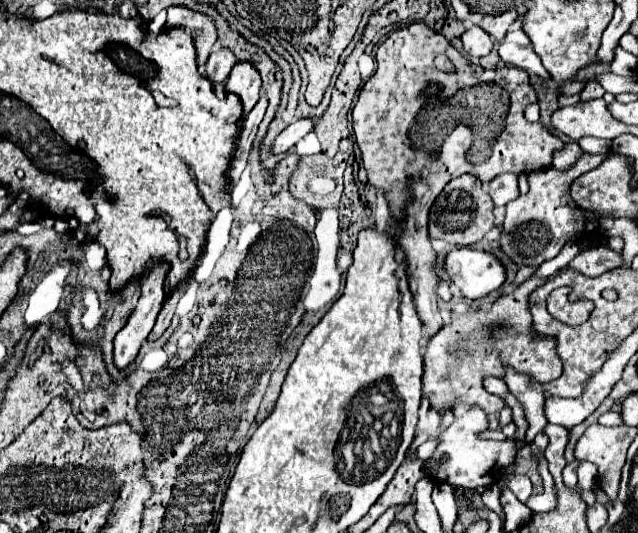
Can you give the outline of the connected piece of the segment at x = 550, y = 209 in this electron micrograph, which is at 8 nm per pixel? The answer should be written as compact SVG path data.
M584 153L578 159L578 163L564 173L556 171L554 167L548 167L548 169L534 171L528 175L530 191L506 205L506 219L502 223L502 237L500 237L500 247L506 251L506 255L516 265L540 265L540 263L556 257L560 253L560 249L564 247L564 243L568 243L570 235L584 231L584 219L588 215L590 215L590 219L594 219L592 213L580 211L570 201L568 187L580 173L590 171L602 159L604 159L604 155Z

